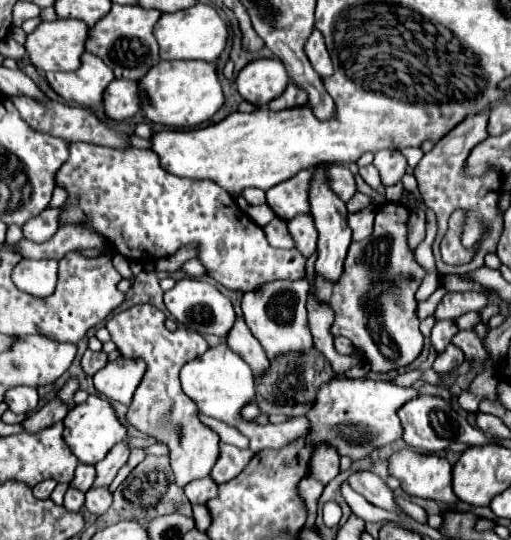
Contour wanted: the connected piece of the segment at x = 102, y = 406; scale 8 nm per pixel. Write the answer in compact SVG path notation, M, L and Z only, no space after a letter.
M89 395L89 401L85 403L79 403L75 405L67 417L65 417L65 433L63 437L67 439L67 445L69 449L73 451L73 455L81 461L81 463L99 463L113 445L117 445L119 441L123 441L127 437L127 429L125 425L119 423L115 411L113 411L113 405L103 399L103 397L97 397L97 395Z

